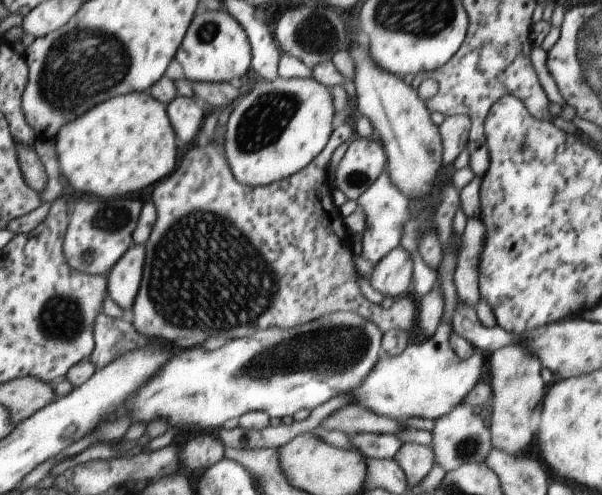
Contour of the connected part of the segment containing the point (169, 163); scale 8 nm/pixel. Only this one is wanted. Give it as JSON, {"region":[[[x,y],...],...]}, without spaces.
{"region":[[[149,91],[132,92],[106,100],[106,103],[94,107],[80,119],[64,125],[55,142],[61,172],[67,183],[80,193],[90,193],[96,199],[108,200],[146,189],[166,173],[174,171],[178,167],[176,133],[166,109],[168,107],[164,107]]]}

